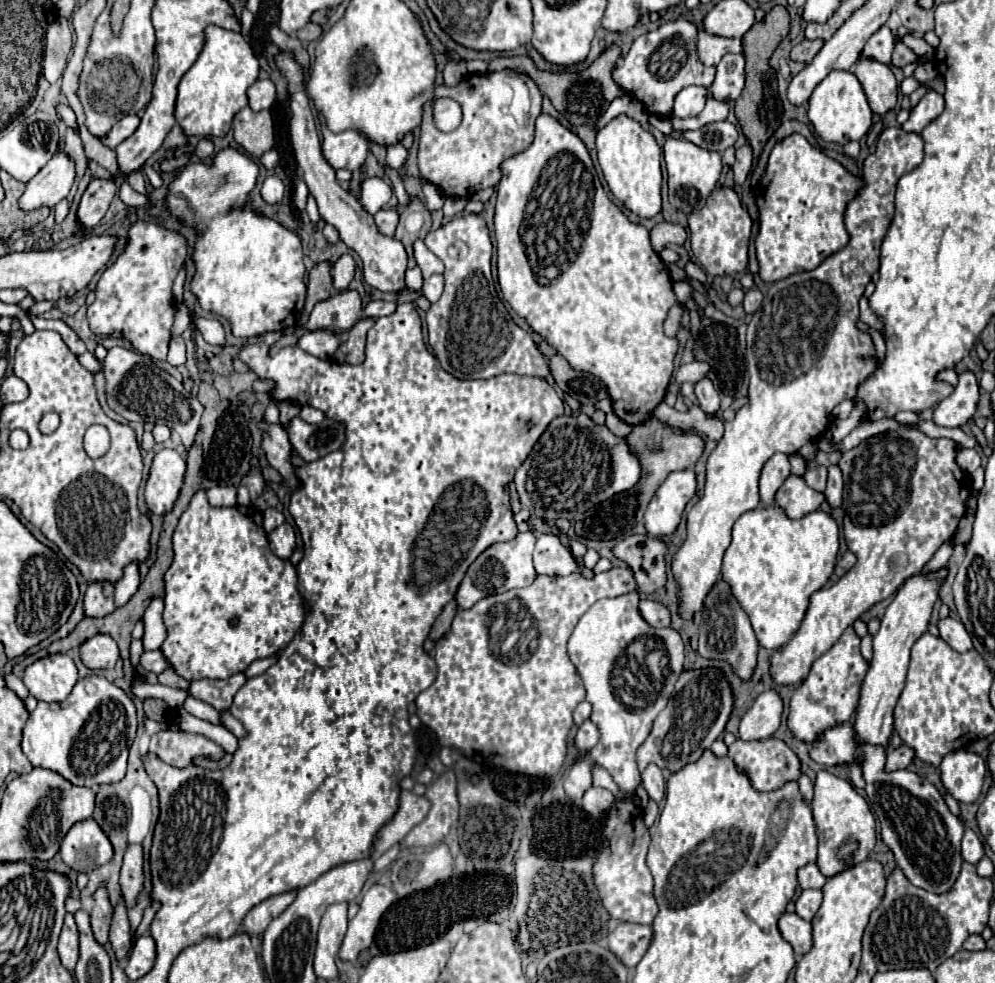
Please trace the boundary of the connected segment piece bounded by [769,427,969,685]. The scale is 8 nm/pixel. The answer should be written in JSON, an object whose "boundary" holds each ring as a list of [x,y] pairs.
{"boundary":[[[905,427],[899,431],[875,435],[857,447],[843,453],[839,469],[843,473],[843,537],[847,547],[857,555],[855,567],[845,573],[835,585],[819,589],[811,595],[807,613],[799,631],[787,643],[785,649],[779,649],[769,659],[769,673],[775,685],[797,685],[801,683],[813,665],[825,651],[829,651],[841,633],[873,607],[877,601],[887,599],[897,587],[909,577],[917,575],[937,553],[937,549],[951,541],[961,517],[965,515],[965,505],[969,497],[967,475],[955,463],[957,443],[953,439],[931,439],[917,429]]]}

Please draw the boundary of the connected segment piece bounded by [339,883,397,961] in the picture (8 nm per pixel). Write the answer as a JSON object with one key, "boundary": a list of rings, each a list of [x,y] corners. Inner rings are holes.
{"boundary":[[[375,883],[361,899],[357,915],[349,921],[339,957],[343,961],[355,961],[359,951],[367,949],[373,943],[375,929],[383,917],[383,913],[389,909],[389,905],[397,899],[391,887],[385,887],[381,883]]]}

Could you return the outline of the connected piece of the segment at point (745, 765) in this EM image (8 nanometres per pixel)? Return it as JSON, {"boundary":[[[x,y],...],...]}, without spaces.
{"boundary":[[[737,739],[729,747],[729,757],[733,759],[735,767],[745,773],[751,781],[751,785],[757,791],[775,791],[783,787],[789,781],[797,781],[801,777],[801,761],[799,757],[785,745],[781,739],[763,739],[763,741],[741,741]]]}

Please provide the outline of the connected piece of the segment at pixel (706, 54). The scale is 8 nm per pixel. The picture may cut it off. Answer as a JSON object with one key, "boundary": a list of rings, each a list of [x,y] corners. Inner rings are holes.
{"boundary":[[[699,33],[699,43],[697,43],[699,59],[703,65],[717,65],[723,55],[727,53],[741,53],[741,41],[737,39],[727,39],[727,37],[717,37],[709,33]]]}

